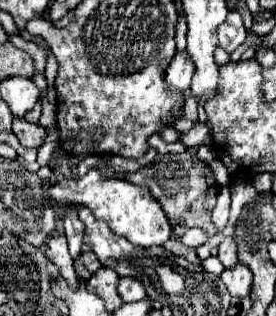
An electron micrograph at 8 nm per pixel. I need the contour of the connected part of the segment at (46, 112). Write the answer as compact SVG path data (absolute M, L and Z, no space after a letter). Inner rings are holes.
M47 92L44 94L42 98L42 114L39 120L39 125L42 127L49 128L51 126L54 126L56 124L56 105L49 102L47 98Z

